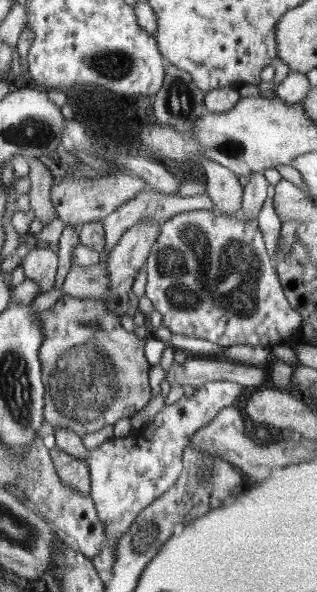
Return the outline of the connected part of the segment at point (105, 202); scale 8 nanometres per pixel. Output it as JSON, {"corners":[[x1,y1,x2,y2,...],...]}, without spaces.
{"corners":[[131,172,105,173,97,179,65,177,59,184,55,186,53,184,50,200,54,205,56,217,65,224,86,224,105,220,113,211,128,203,147,187,148,183,142,177,133,175]]}

